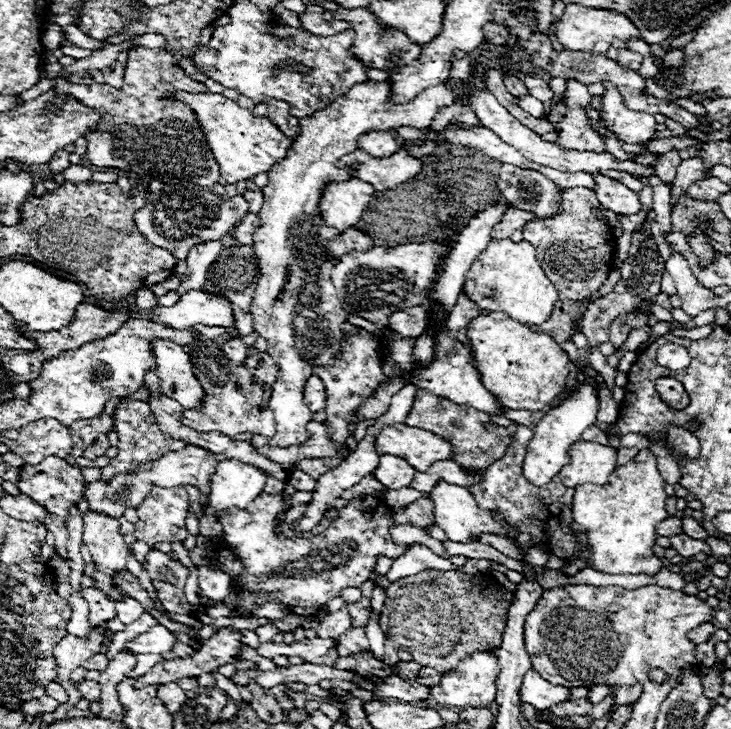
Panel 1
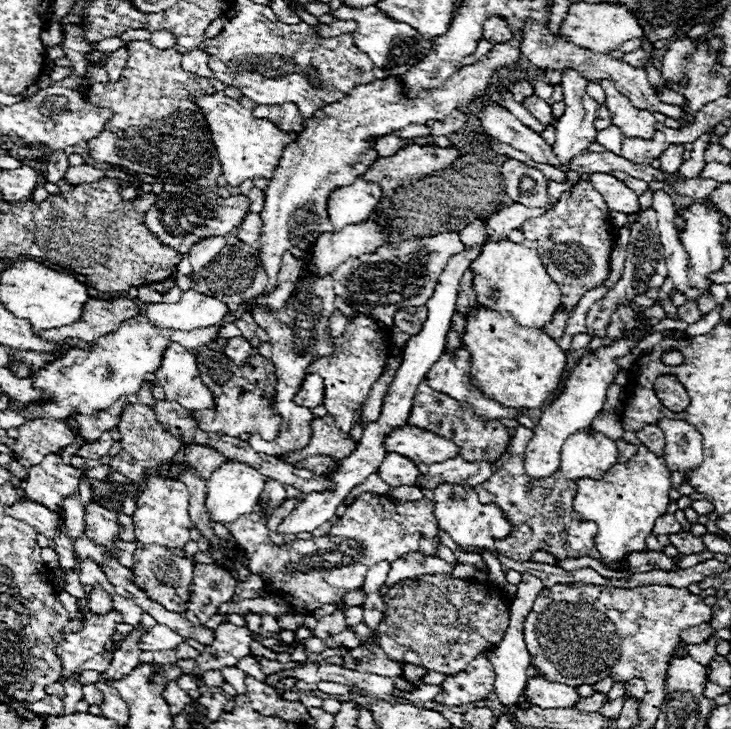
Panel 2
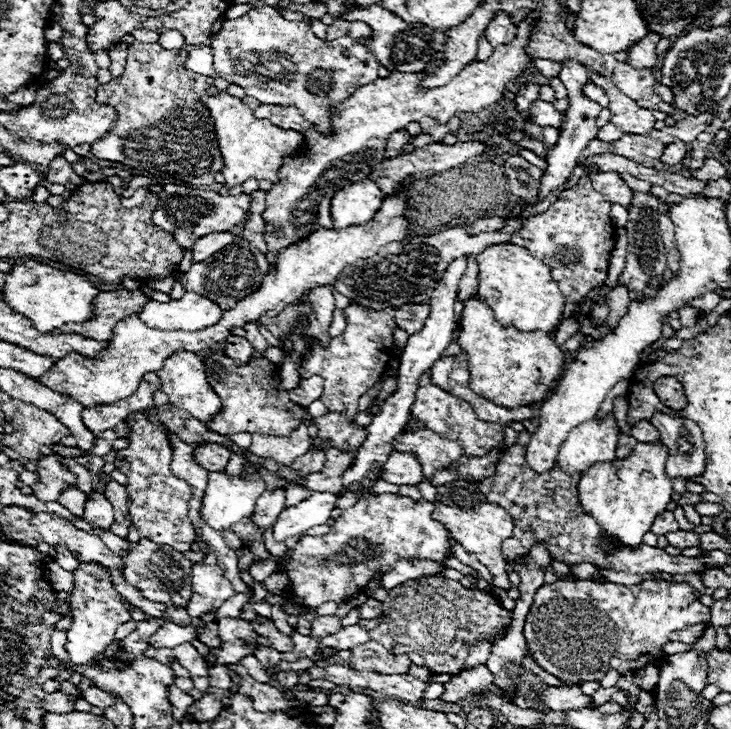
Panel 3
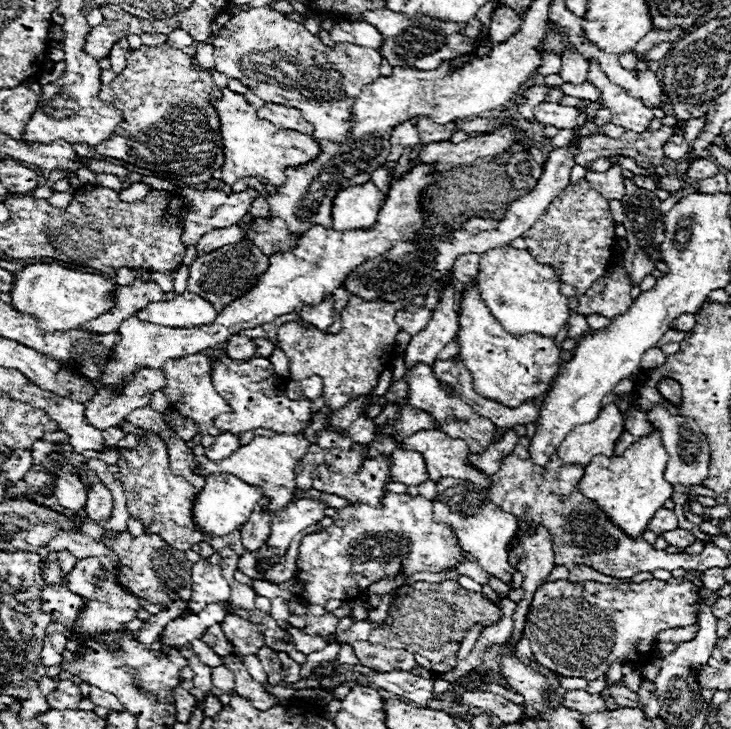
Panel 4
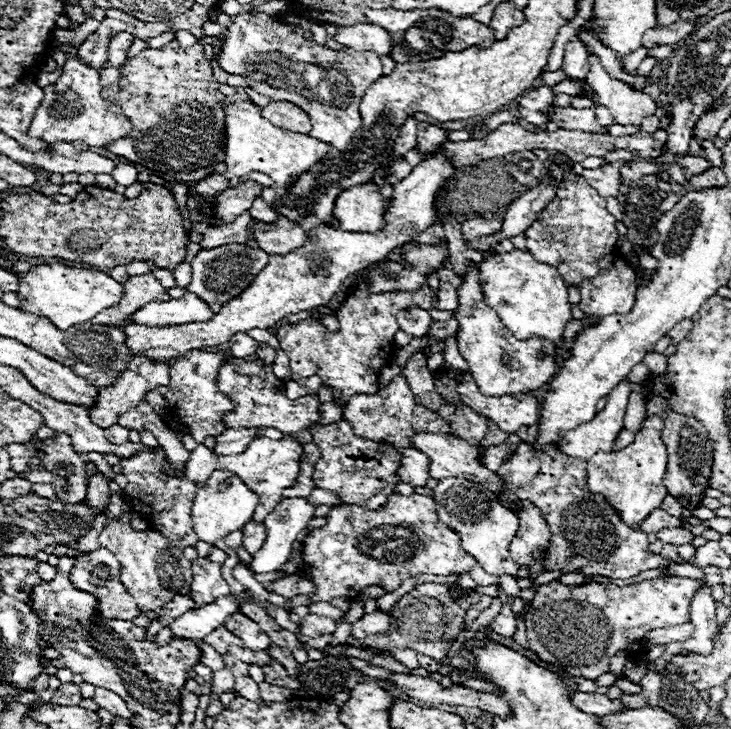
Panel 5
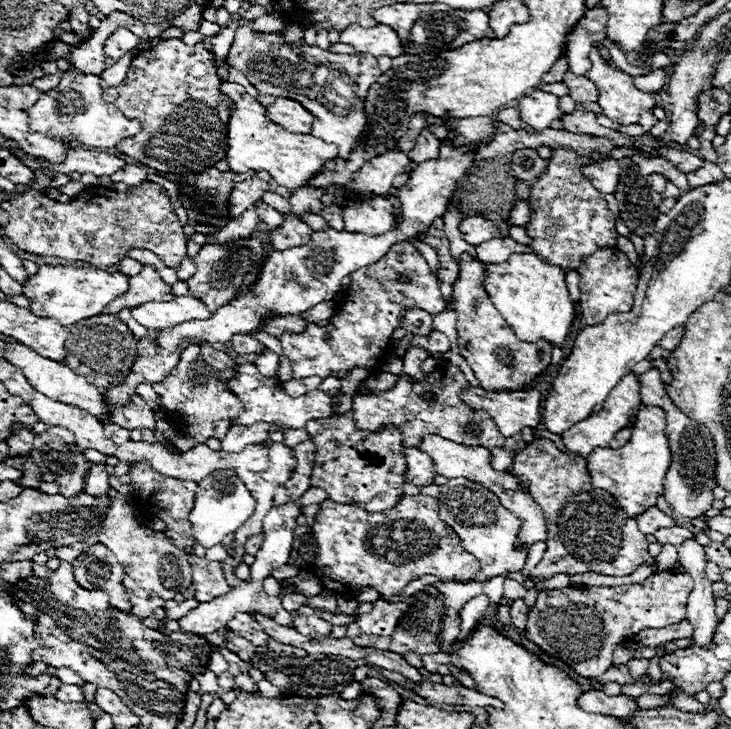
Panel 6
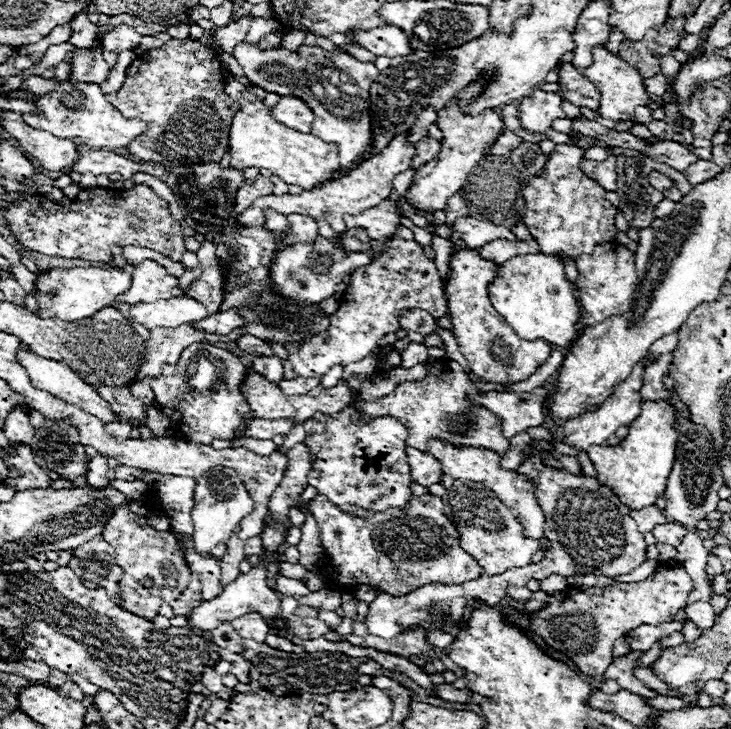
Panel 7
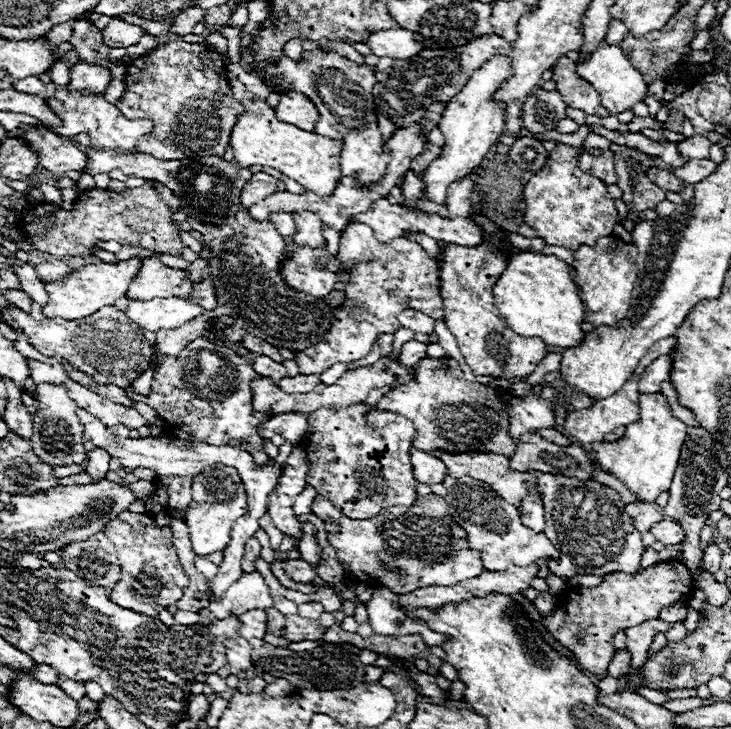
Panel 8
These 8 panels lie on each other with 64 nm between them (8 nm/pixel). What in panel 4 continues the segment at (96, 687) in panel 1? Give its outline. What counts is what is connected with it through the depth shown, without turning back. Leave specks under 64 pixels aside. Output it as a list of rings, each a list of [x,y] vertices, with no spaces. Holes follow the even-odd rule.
[[[96,686],[90,688],[88,700],[92,700],[96,706],[102,706],[102,708],[106,708],[106,710],[116,710],[116,712],[122,710],[122,704],[120,704],[120,700],[118,700],[114,694],[104,692],[104,690],[96,688]]]

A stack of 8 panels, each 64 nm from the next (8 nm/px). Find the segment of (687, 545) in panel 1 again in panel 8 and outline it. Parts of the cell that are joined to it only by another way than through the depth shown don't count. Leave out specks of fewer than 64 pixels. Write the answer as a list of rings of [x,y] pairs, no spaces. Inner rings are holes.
[[[662,520],[662,522],[658,522],[658,524],[654,524],[650,528],[650,532],[654,534],[656,540],[660,540],[664,544],[680,544],[684,540],[684,530],[674,520]]]

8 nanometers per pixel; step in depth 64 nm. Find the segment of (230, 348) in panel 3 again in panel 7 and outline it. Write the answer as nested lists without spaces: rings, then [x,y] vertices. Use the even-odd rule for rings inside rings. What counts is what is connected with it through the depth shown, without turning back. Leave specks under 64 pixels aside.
[[[250,334],[240,336],[240,338],[236,340],[236,344],[238,344],[238,348],[240,348],[240,350],[250,352],[250,354],[264,354],[264,356],[272,356],[270,346],[268,346],[264,340],[260,340],[260,338],[256,338],[256,336],[250,336]]]

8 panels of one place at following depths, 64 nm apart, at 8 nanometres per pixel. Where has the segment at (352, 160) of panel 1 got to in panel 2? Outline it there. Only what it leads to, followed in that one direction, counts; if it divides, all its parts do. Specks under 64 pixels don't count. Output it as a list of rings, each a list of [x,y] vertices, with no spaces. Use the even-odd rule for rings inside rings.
[[[408,144],[390,158],[376,158],[364,172],[364,180],[380,186],[382,192],[396,190],[412,178],[428,176],[436,170],[448,168],[460,152],[456,148],[434,148],[434,146],[416,146]]]

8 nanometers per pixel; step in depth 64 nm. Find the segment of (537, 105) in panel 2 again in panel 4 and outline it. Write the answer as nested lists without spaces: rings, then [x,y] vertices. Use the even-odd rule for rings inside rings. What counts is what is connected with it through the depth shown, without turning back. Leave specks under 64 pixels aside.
[[[554,102],[536,106],[534,118],[542,126],[556,126],[556,128],[576,128],[586,120],[586,116],[580,114],[576,108],[564,108]]]

